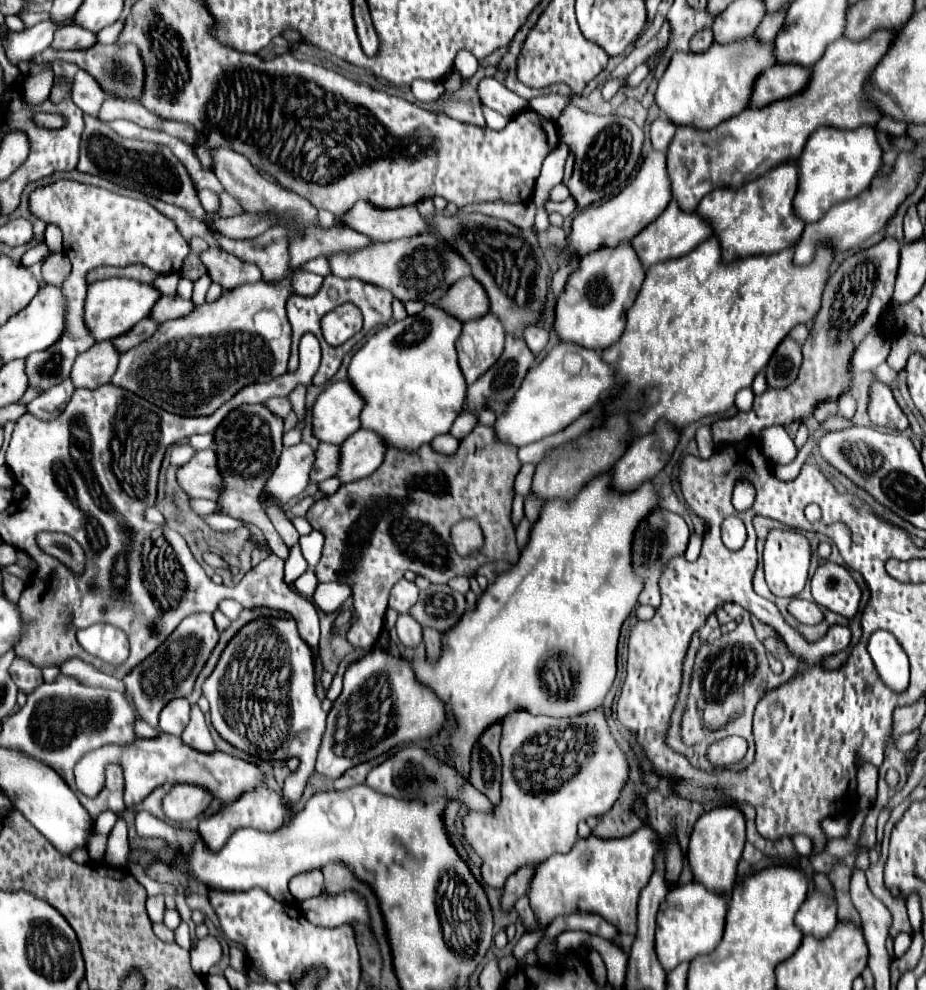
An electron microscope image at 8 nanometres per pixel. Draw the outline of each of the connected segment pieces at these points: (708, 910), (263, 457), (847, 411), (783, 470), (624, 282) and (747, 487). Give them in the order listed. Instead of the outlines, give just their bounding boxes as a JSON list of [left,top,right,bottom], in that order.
[[655,880,727,972],[215,404,287,558],[839,394,857,420],[774,436,814,481],[555,242,645,350],[733,478,755,510]]

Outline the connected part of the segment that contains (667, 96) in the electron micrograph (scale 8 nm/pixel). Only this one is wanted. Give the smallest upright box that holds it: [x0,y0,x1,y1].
[655,32,777,130]

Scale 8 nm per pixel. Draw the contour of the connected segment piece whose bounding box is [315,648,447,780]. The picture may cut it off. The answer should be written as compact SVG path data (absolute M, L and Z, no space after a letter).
M373 648L369 654L349 664L345 672L343 692L333 702L327 716L327 732L319 748L315 770L325 778L335 780L349 768L369 762L393 746L435 736L445 728L445 720L443 702L439 702L431 690L415 682L407 662Z

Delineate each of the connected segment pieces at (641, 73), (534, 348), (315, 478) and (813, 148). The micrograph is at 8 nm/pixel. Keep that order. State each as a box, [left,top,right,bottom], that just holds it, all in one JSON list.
[[625,64,651,88],[525,326,549,356],[311,444,339,482],[793,126,883,224]]

